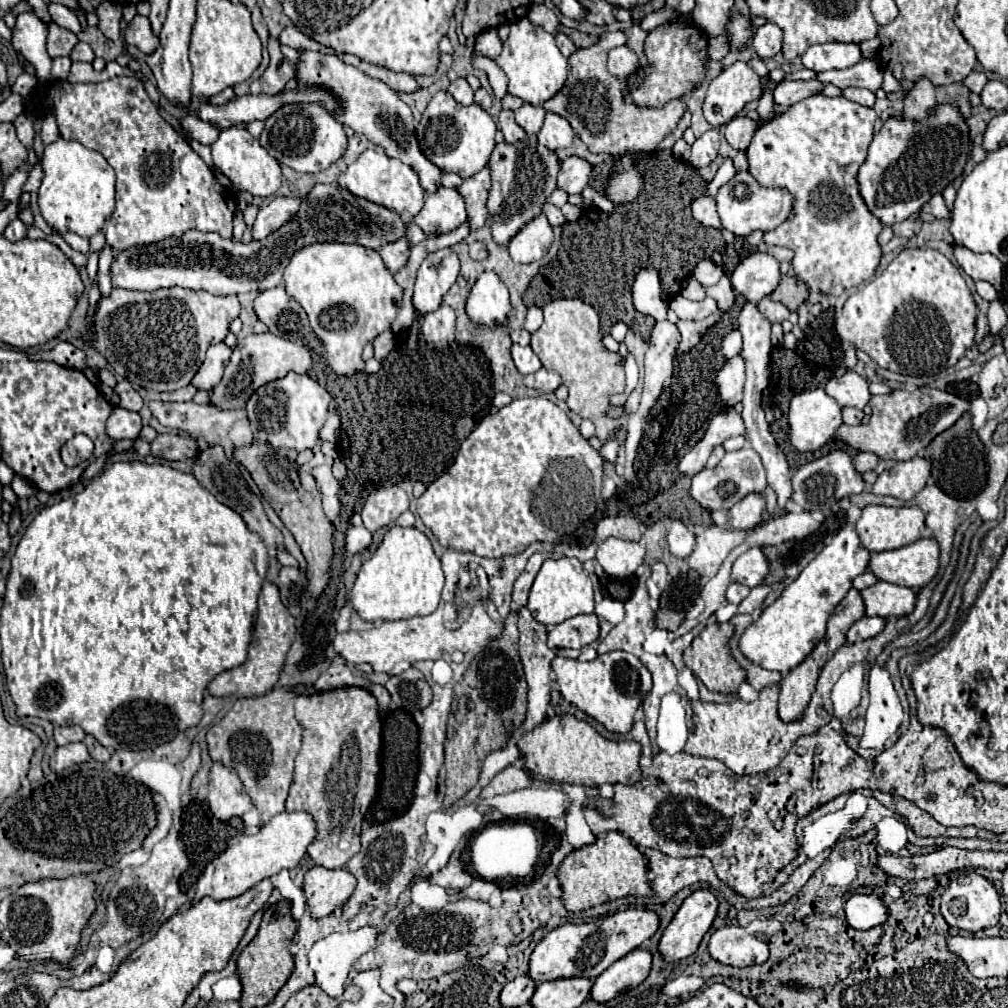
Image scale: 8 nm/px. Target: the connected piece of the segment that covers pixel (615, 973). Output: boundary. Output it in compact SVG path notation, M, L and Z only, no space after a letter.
M635 949L623 961L615 961L603 977L595 979L595 985L591 987L591 999L595 1003L607 1003L615 995L635 989L645 981L651 969L651 953L647 949Z

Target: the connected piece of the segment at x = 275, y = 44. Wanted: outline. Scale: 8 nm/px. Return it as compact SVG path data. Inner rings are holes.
M269 37L269 57L269 67L251 83L251 93L279 93L285 83L295 77L293 65L281 55L279 41L275 37Z

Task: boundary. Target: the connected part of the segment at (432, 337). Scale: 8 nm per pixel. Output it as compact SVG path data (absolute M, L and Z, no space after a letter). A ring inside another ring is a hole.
M441 305L437 311L425 315L421 333L427 345L435 349L447 349L447 345L451 345L455 339L455 311L447 305Z

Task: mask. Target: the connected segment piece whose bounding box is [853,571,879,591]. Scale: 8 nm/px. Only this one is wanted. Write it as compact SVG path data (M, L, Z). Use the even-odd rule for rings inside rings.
M865 571L863 575L859 575L859 577L857 577L855 581L853 581L853 587L861 591L861 589L867 589L867 587L871 587L871 585L875 585L877 581L879 581L879 579L877 579L877 577L875 577L875 575L871 573L871 571Z

